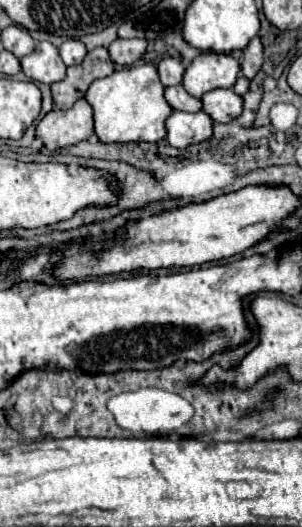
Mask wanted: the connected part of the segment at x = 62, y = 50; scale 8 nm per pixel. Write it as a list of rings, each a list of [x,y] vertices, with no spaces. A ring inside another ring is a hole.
[[[67,40],[59,46],[59,54],[61,54],[61,58],[67,66],[75,66],[75,64],[83,62],[83,58],[87,54],[87,48],[81,40]]]

